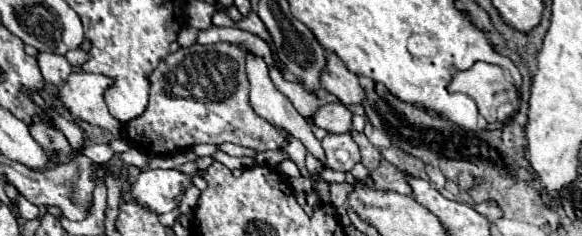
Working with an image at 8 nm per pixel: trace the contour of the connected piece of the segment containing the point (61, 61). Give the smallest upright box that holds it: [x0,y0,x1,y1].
[37,53,73,87]

